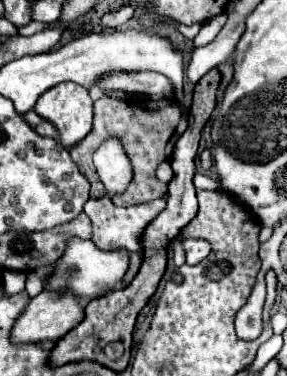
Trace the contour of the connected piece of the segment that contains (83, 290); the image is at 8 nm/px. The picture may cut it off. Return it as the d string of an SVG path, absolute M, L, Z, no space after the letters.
M70 238L66 252L62 258L56 262L54 274L46 282L46 290L72 290L76 296L82 298L94 298L100 292L114 290L114 286L122 280L122 276L128 270L128 252L126 250L116 250L116 252L102 252L98 250L90 240L80 240L80 238Z

